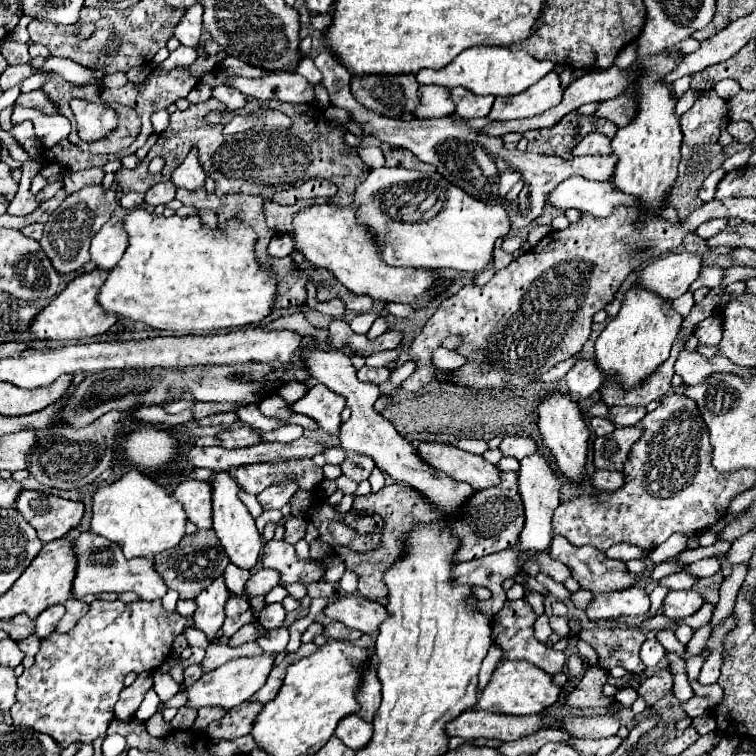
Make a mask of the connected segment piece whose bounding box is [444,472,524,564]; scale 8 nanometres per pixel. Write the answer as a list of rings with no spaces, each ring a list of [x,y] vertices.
[[[502,472],[502,484],[498,488],[476,490],[476,494],[470,498],[470,504],[462,508],[456,520],[448,520],[446,516],[444,520],[448,522],[450,530],[462,540],[462,546],[454,556],[456,564],[514,548],[524,528],[524,506],[518,492],[518,472]]]

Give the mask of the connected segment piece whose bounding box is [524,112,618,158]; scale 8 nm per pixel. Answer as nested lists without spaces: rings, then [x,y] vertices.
[[[578,112],[566,114],[558,124],[550,128],[530,130],[524,136],[528,138],[528,150],[536,154],[570,158],[570,150],[590,132],[600,132],[608,138],[616,134],[618,126],[606,118],[582,116]]]

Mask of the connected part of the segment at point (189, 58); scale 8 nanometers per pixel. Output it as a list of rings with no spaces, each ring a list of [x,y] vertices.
[[[180,46],[176,48],[174,52],[170,52],[168,60],[160,64],[160,68],[174,68],[174,66],[186,66],[186,64],[192,64],[194,62],[194,48],[186,48],[186,46]]]

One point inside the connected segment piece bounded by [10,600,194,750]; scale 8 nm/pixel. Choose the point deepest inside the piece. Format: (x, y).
(69, 694)

